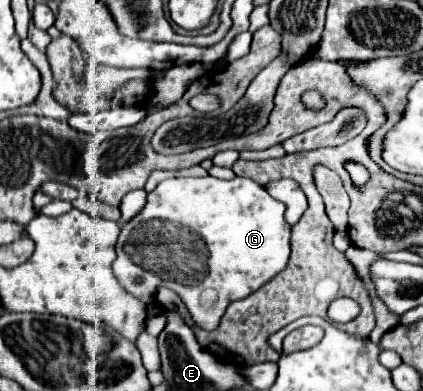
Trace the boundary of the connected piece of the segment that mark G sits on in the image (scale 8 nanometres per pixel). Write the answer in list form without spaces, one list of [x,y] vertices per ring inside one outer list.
[[[171,177],[171,179],[165,179],[161,181],[149,195],[147,195],[147,205],[143,207],[143,211],[139,215],[135,215],[129,223],[125,223],[121,227],[121,235],[119,235],[119,241],[117,241],[117,259],[113,263],[113,271],[119,279],[119,283],[137,299],[141,299],[143,303],[147,301],[153,301],[153,295],[155,295],[155,289],[157,287],[167,287],[171,291],[175,291],[183,303],[187,305],[191,317],[195,319],[195,323],[207,331],[215,329],[223,317],[223,311],[227,309],[227,305],[231,301],[237,301],[237,299],[245,299],[247,295],[251,295],[253,291],[257,291],[259,287],[263,287],[267,281],[271,281],[277,273],[281,273],[285,267],[287,267],[287,261],[289,261],[289,253],[291,253],[291,247],[289,247],[289,241],[291,241],[291,225],[285,221],[285,207],[283,203],[279,203],[277,199],[273,199],[265,187],[261,187],[259,183],[255,183],[253,179],[247,179],[247,177],[235,177],[231,181],[223,181],[223,179],[217,179],[217,177]]]

